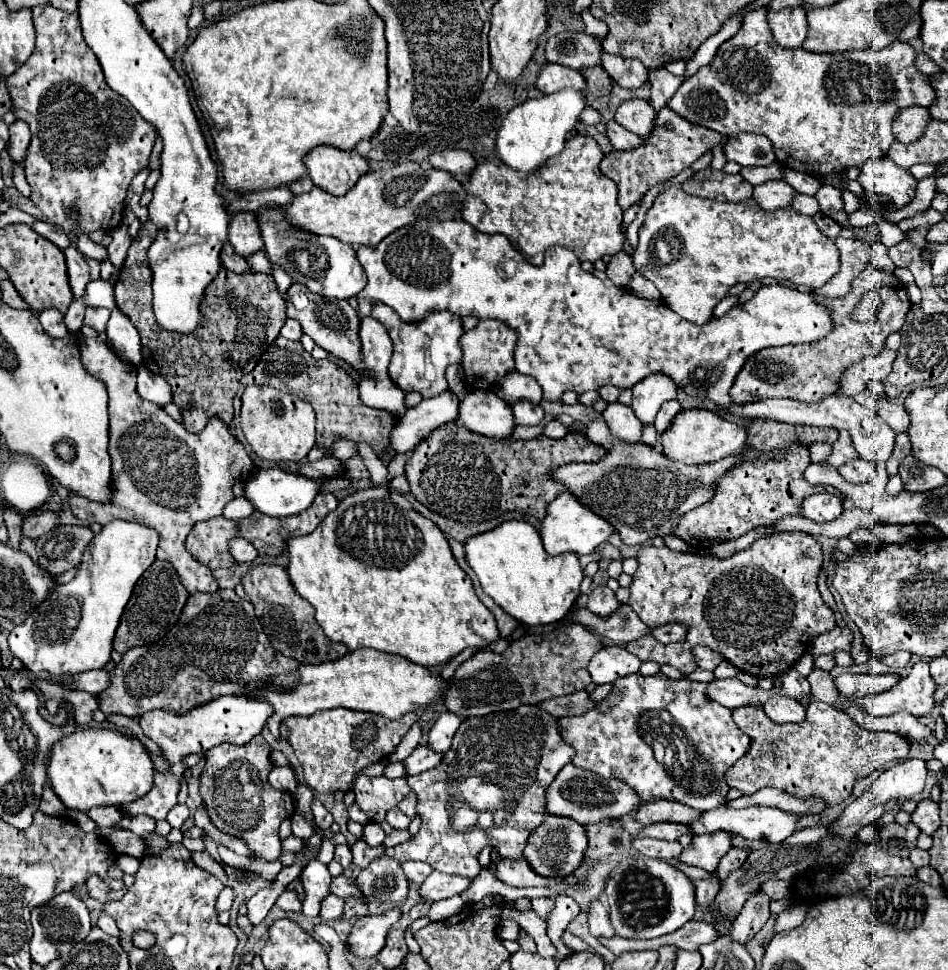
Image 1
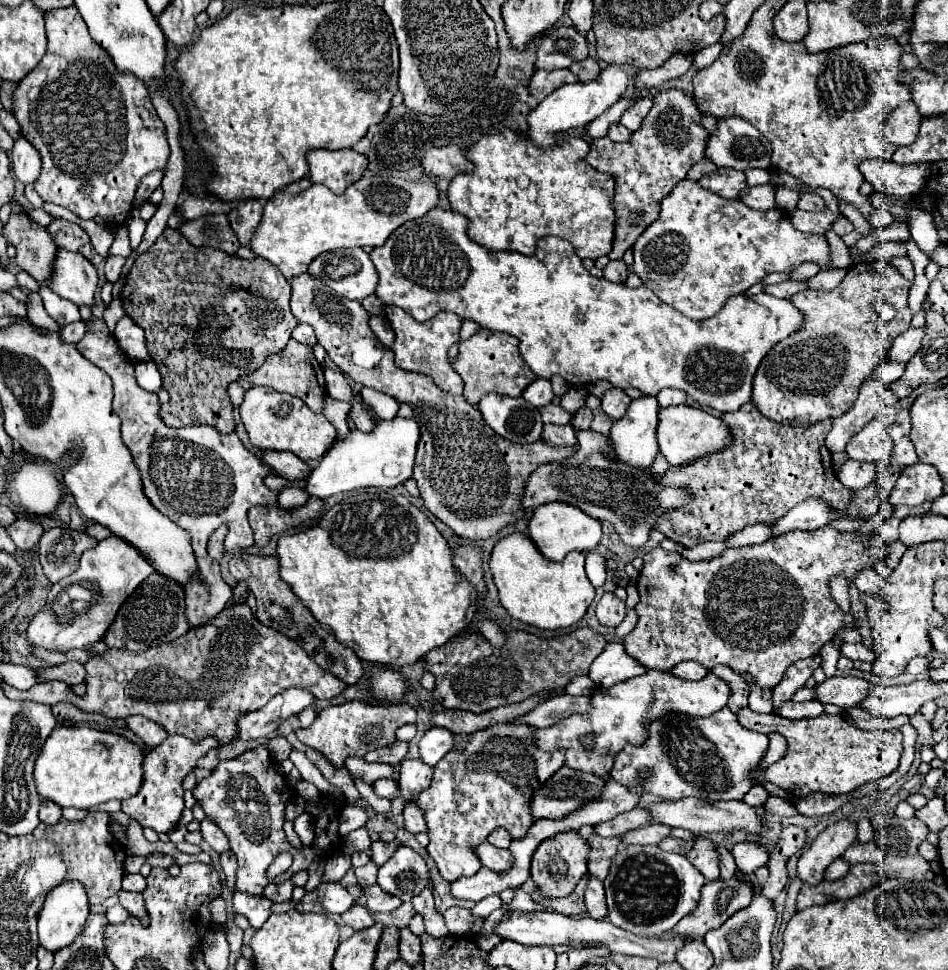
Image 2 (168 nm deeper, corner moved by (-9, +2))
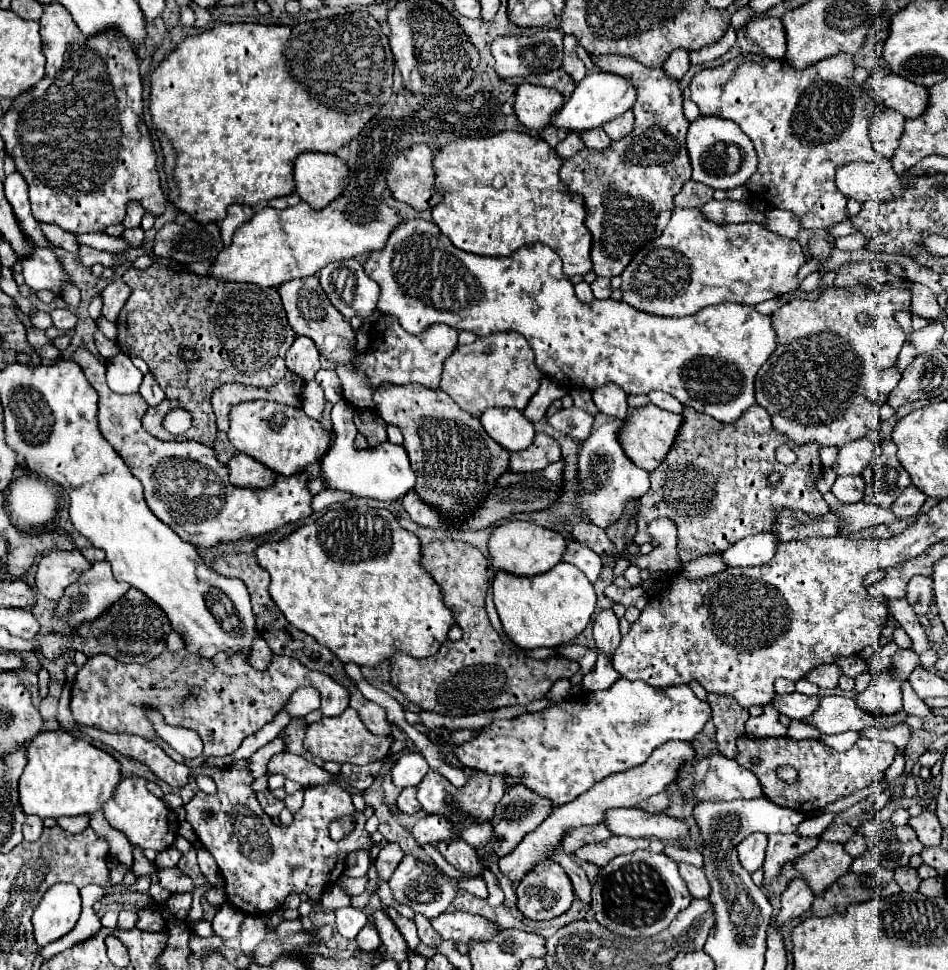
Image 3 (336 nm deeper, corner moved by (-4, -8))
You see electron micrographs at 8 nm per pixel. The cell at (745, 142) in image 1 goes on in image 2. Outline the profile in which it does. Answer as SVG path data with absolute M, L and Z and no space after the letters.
M730 117L718 121L718 131L710 135L706 157L718 167L744 171L748 167L770 167L770 141L748 121Z

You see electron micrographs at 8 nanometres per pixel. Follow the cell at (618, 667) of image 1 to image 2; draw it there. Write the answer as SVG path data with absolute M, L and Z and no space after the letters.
M608 643L604 651L594 659L590 667L590 679L598 687L610 687L618 681L626 681L630 677L638 677L646 673L648 669L642 669L634 657L630 657L622 643Z

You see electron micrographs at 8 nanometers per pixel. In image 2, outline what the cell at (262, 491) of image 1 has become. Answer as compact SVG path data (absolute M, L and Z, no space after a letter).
M394 417L392 421L380 421L372 433L362 433L356 427L344 441L336 441L324 455L320 465L306 479L306 493L310 497L330 497L336 493L360 489L360 487L394 487L412 477L416 445L420 437L420 425L416 419Z

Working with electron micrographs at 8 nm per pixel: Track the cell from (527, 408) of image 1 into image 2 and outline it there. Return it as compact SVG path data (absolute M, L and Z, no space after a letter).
M552 403L546 405L546 407L542 407L540 415L542 415L544 423L558 423L558 425L566 425L572 419L570 413L566 413L560 405L552 405Z

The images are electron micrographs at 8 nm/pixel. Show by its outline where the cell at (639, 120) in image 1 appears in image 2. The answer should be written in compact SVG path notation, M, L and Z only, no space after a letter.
M648 97L638 99L634 107L630 107L630 109L624 111L624 115L620 117L620 123L622 123L626 129L630 129L630 131L638 131L638 129L642 127L642 121L644 121L644 117L648 115L650 109L652 109L652 99L648 99Z

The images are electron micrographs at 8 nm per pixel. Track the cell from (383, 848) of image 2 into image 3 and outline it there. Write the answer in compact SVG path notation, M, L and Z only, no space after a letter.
M387 843L387 845L383 845L383 849L379 851L379 855L377 855L377 871L379 871L379 877L383 879L383 881L387 881L391 875L393 875L393 871L397 869L397 865L401 863L401 859L403 859L403 851L401 851L401 847L397 845L397 843Z

